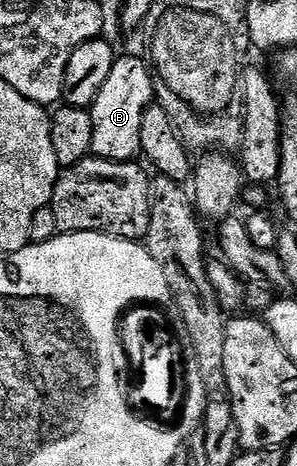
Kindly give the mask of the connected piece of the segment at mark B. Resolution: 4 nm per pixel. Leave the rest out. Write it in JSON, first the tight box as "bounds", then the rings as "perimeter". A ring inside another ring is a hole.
{"bounds":[90,55,157,163],"perimeter":[[[128,55],[125,59],[124,56],[117,58],[114,69],[110,69],[110,77],[106,80],[106,85],[102,85],[102,93],[98,93],[95,103],[90,108],[94,121],[92,155],[95,158],[127,163],[141,154],[143,141],[140,134],[144,114],[153,106],[155,99],[152,98],[156,95],[157,87],[153,68],[145,63]]]}

